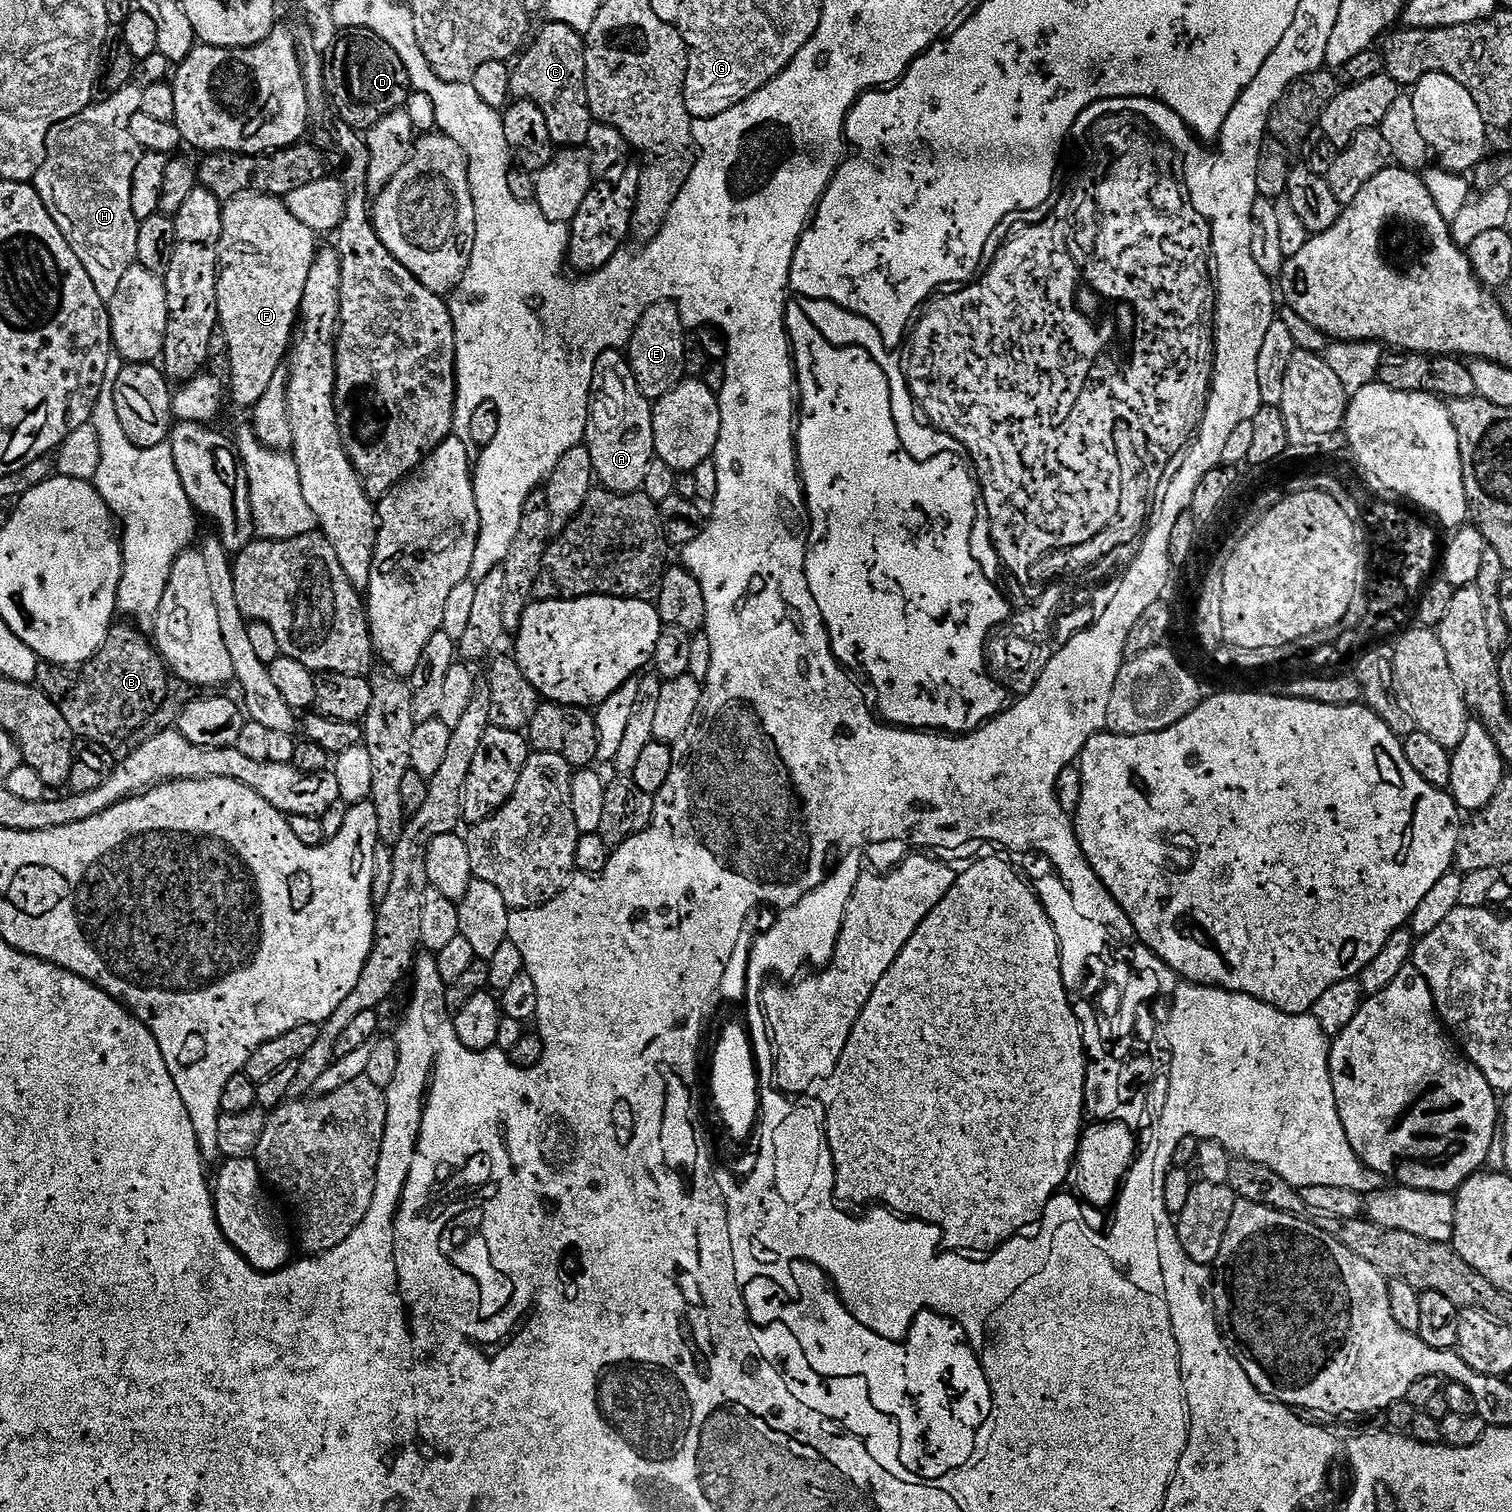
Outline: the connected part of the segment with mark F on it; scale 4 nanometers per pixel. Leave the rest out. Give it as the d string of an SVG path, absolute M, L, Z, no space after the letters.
M243 192L241 196L235 196L234 199L224 204L224 213L222 214L222 238L220 239L220 267L216 277L216 289L218 290L218 314L220 322L219 331L224 332L224 340L228 343L228 352L226 351L226 359L228 365L232 367L230 383L232 383L232 392L230 388L230 400L236 404L241 404L247 410L255 409L256 404L262 398L262 394L266 394L266 390L270 386L270 382L281 371L280 363L285 363L286 357L290 352L290 345L294 340L294 333L298 328L298 313L300 311L300 303L302 302L302 294L306 290L306 278L310 278L310 266L316 260L318 251L317 233L310 230L310 226L306 226L302 222L298 222L298 218L294 218L294 214L288 208L287 203L279 196L267 196L261 192Z

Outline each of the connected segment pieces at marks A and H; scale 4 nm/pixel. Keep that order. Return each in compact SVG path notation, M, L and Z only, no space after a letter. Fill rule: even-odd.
M611 348L594 366L592 403L588 405L590 423L586 426L584 444L592 459L595 479L609 492L638 492L646 482L646 470L656 454L654 446L653 401L638 390L636 376L623 351Z
M139 83L127 84L113 96L93 102L82 109L74 118L66 118L58 122L50 130L46 138L46 158L36 175L34 186L46 206L50 210L50 218L62 230L66 242L78 254L86 274L94 282L94 290L105 302L111 302L114 294L118 294L118 282L137 263L138 230L141 221L134 218L134 206L130 206L130 194L134 186L134 170L138 166L141 149L134 142L134 134L130 134L130 118L138 114L142 106L143 87Z

